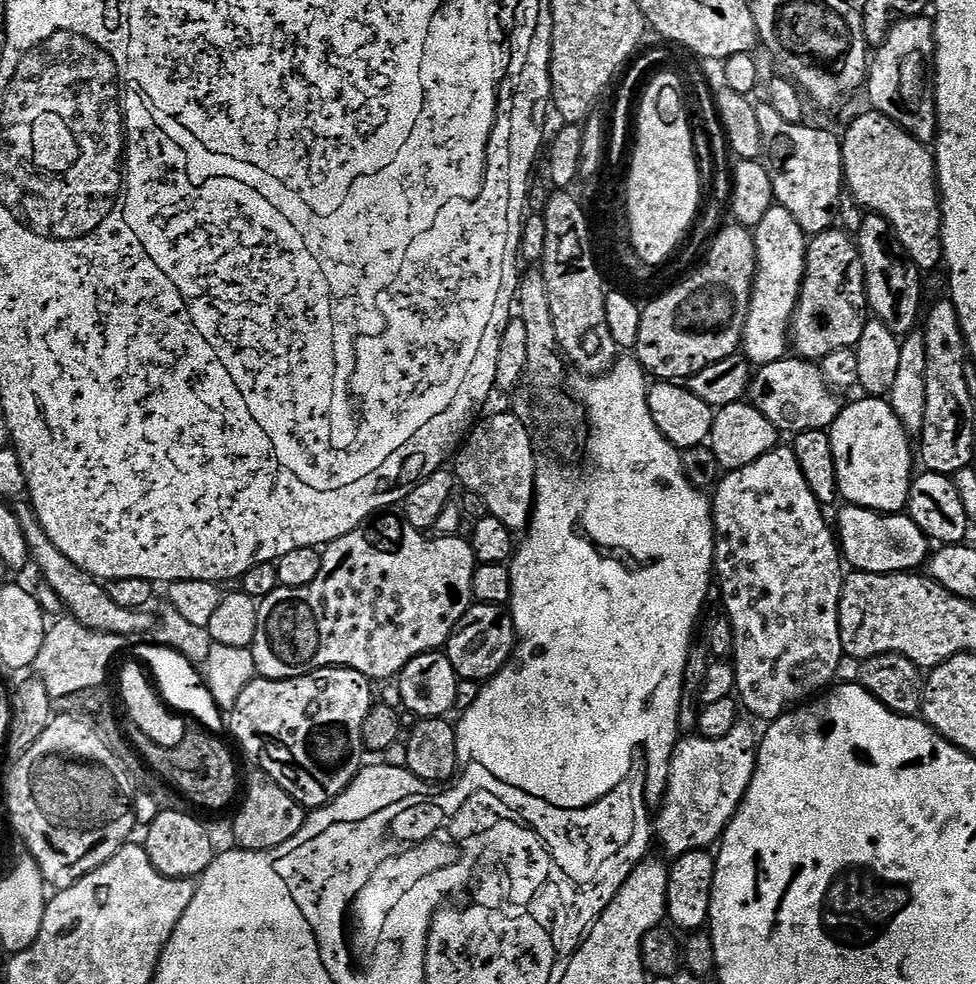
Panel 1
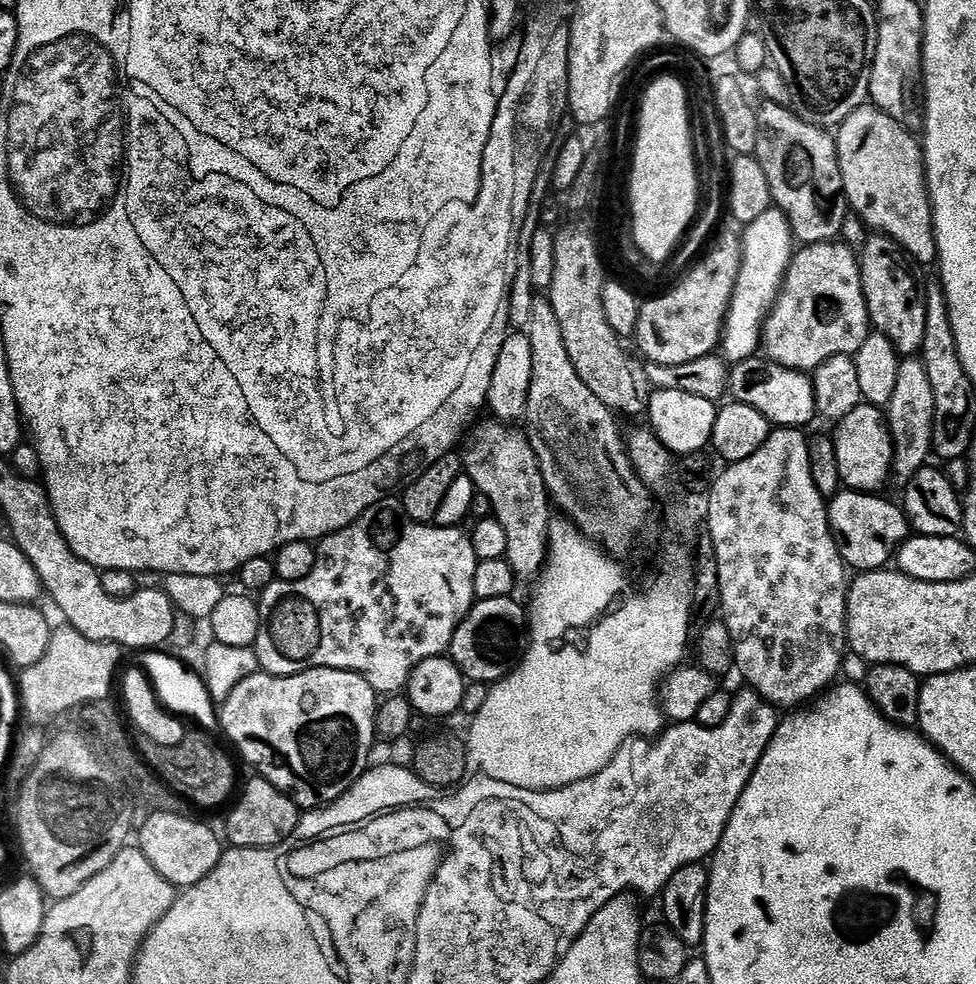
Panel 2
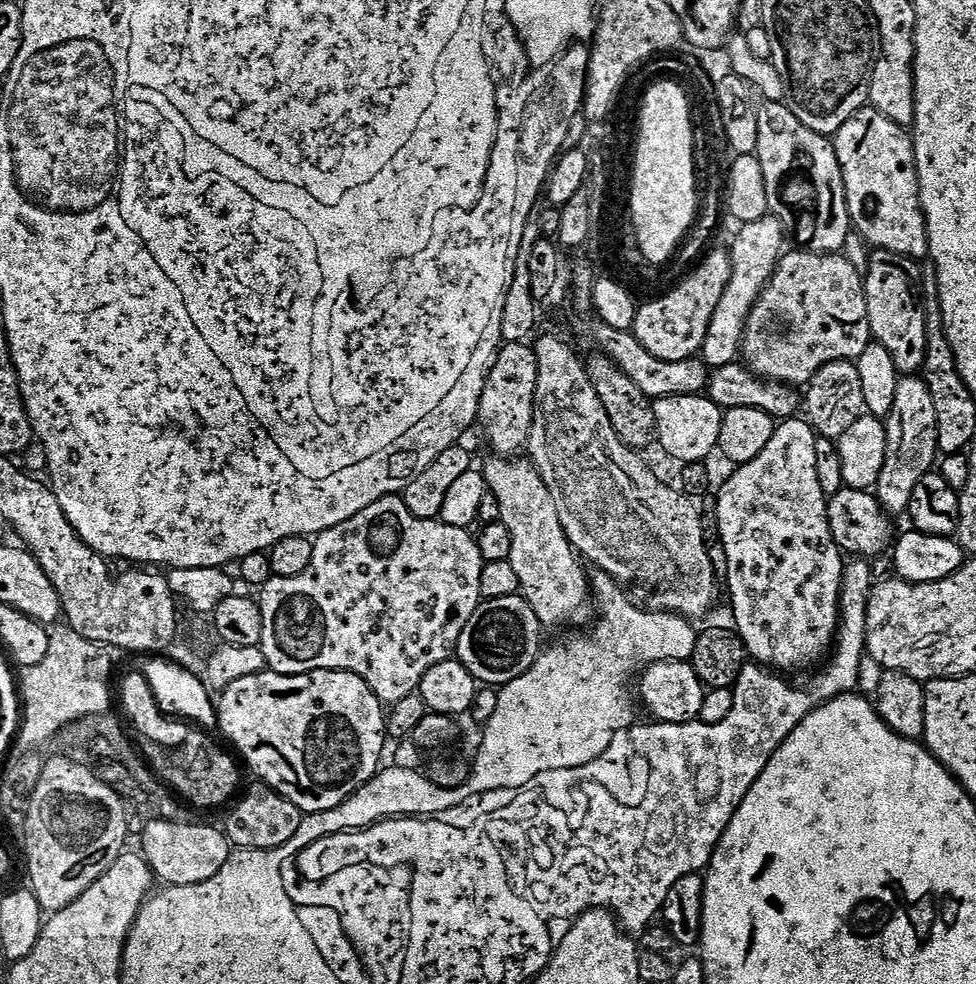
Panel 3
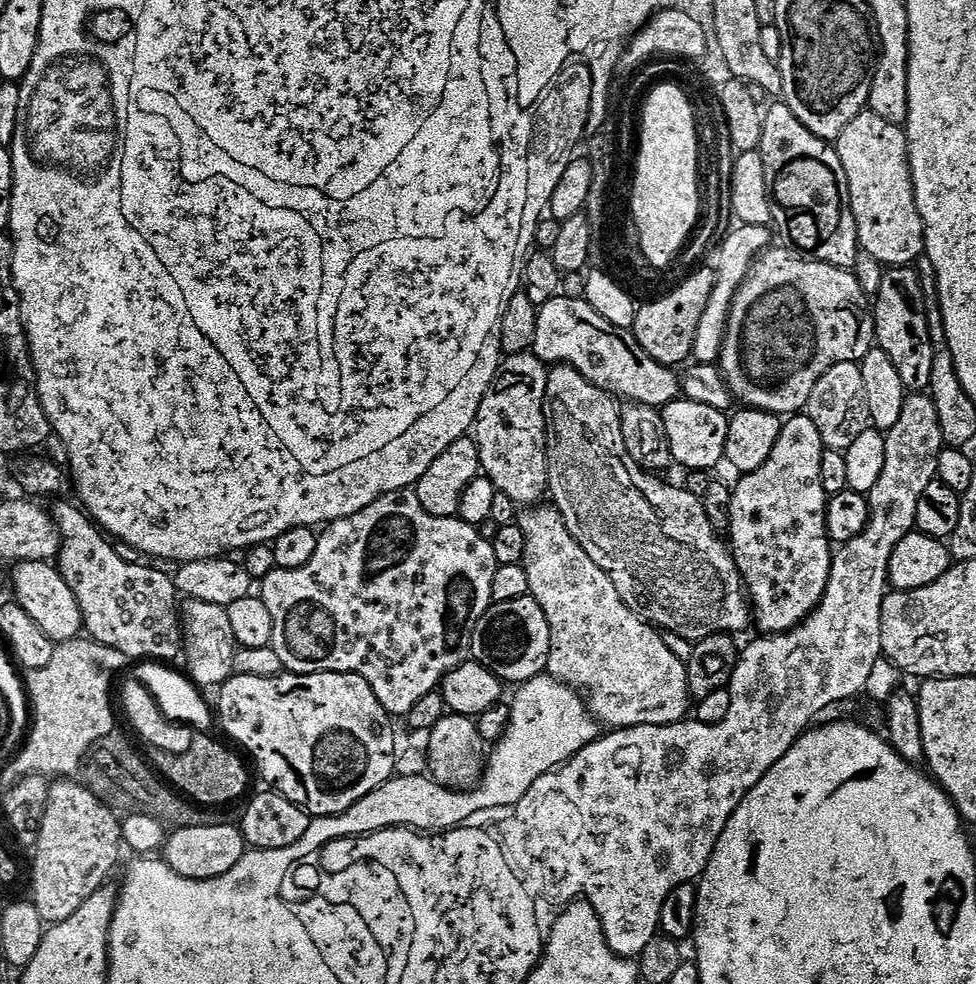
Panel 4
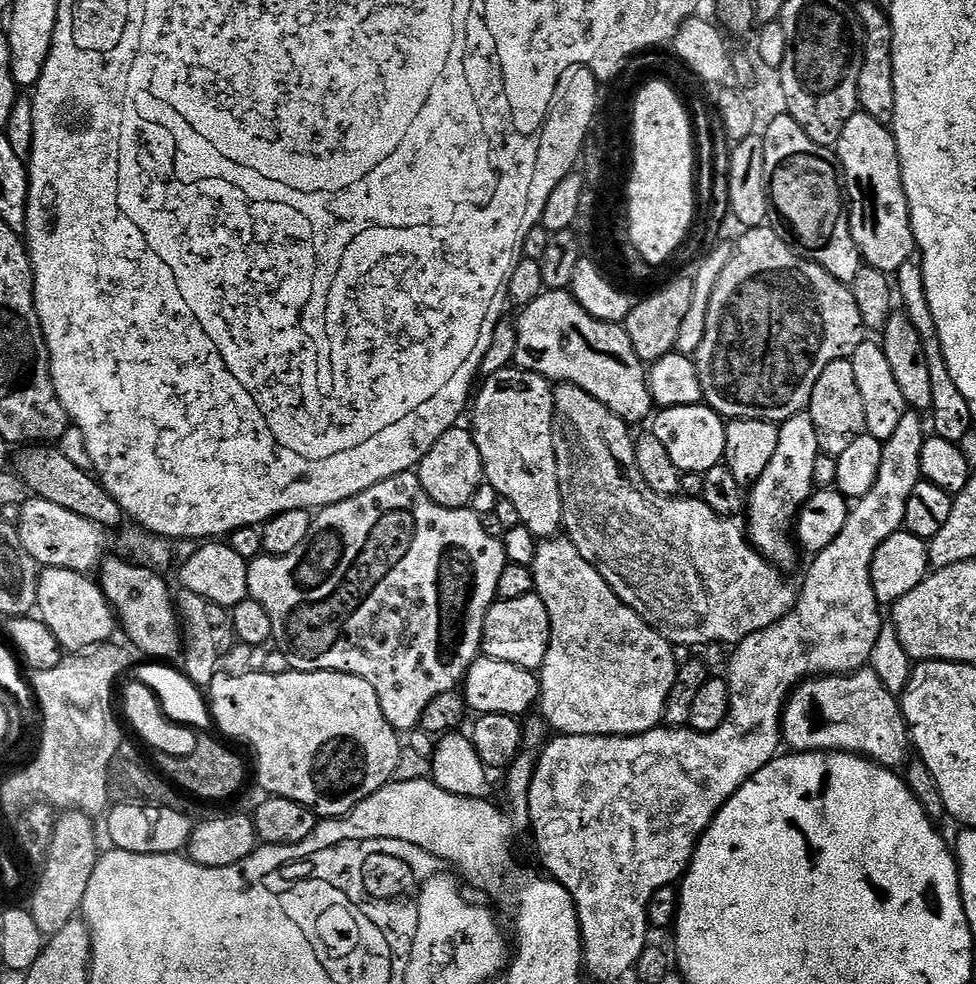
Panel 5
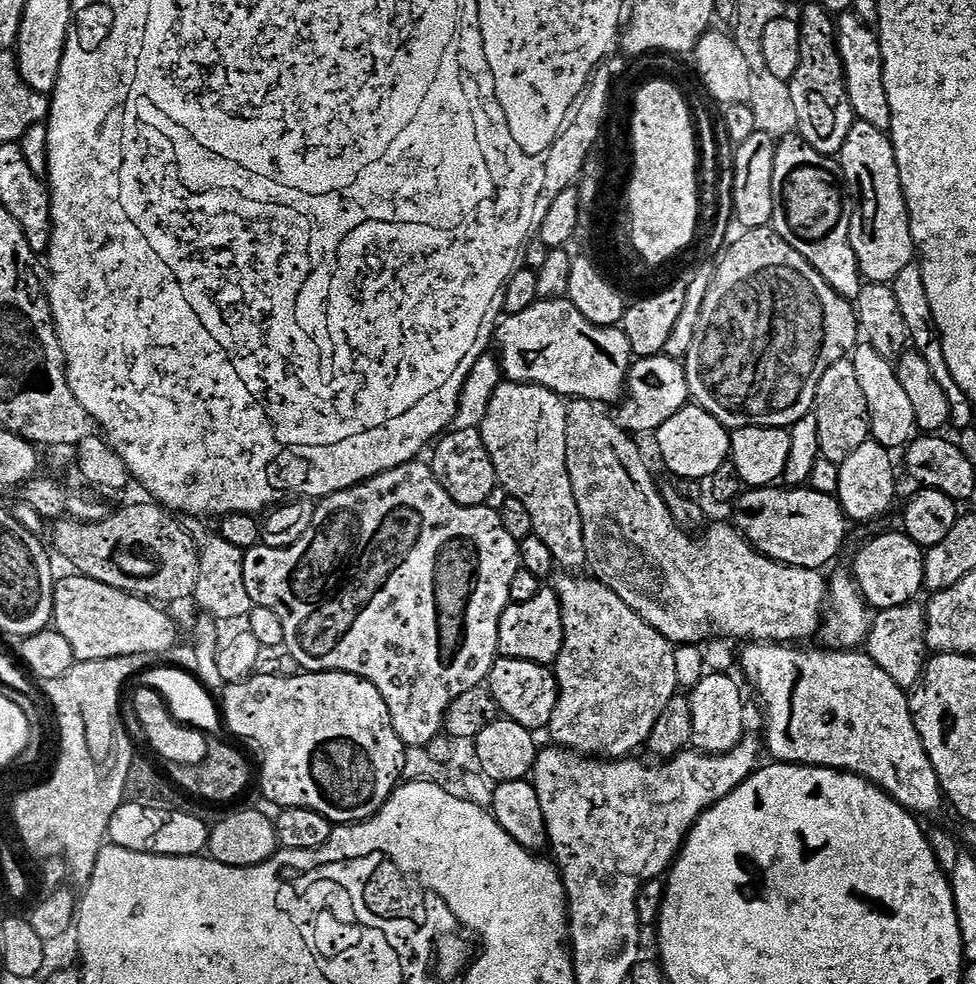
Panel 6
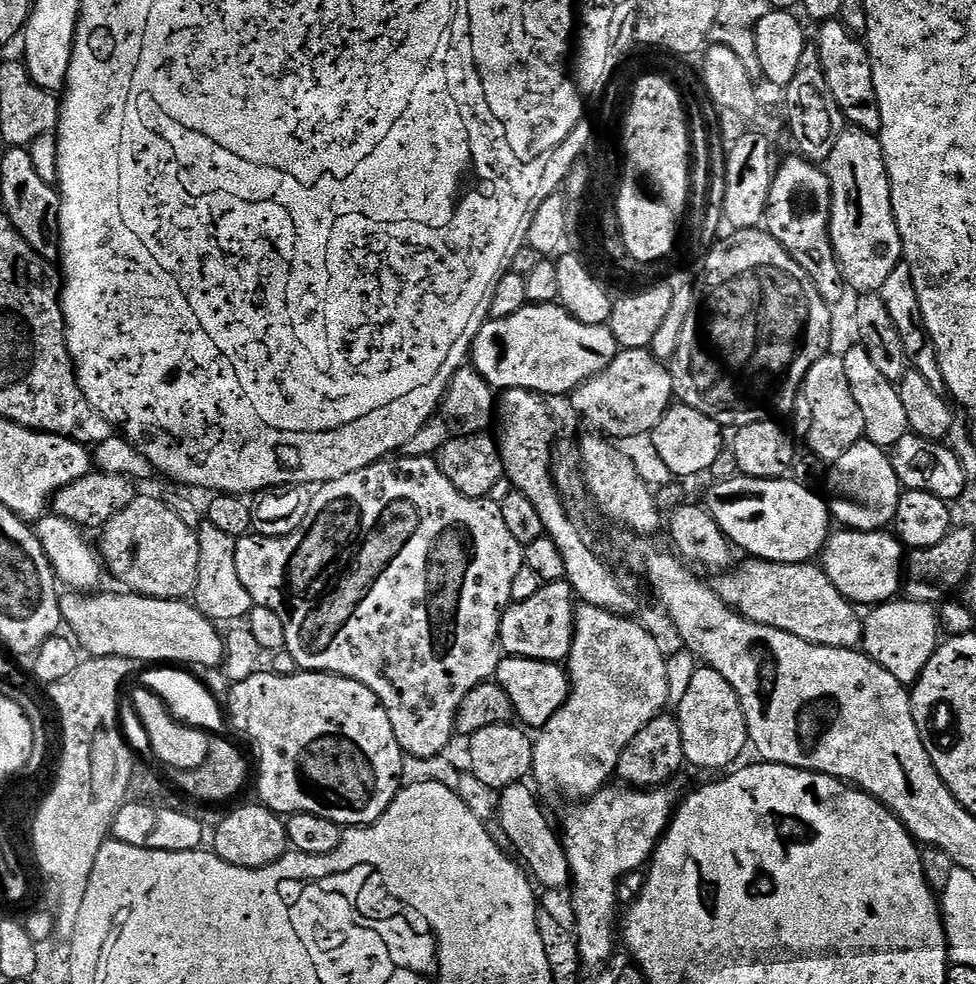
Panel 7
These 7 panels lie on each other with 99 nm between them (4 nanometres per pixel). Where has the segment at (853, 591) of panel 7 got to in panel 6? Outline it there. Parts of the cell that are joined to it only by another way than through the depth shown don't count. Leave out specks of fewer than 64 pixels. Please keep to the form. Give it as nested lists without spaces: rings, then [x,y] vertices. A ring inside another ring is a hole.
[[[903,531],[884,532],[868,540],[856,552],[856,561],[850,565],[860,593],[873,609],[883,610],[913,603],[924,588],[924,552],[920,545],[904,535]]]

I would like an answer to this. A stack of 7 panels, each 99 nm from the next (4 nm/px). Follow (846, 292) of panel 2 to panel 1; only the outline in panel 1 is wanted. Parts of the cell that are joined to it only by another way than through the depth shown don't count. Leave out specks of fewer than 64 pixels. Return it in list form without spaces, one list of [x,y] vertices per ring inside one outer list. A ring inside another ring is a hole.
[[[844,230],[819,232],[808,241],[804,285],[790,325],[790,344],[797,357],[819,362],[834,350],[855,349],[870,319],[864,292],[864,267],[855,239]]]

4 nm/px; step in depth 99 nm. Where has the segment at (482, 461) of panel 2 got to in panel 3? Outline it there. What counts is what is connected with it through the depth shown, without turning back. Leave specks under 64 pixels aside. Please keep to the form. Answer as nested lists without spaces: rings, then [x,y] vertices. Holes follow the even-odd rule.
[[[495,454],[489,457],[484,466],[482,465],[482,473],[487,484],[487,491],[492,492],[498,500],[501,511],[500,521],[506,526],[506,530],[510,530],[508,561],[518,573],[519,595],[523,596],[530,610],[538,614],[540,623],[545,629],[568,628],[571,624],[584,624],[588,619],[591,621],[594,608],[590,603],[589,573],[584,573],[585,565],[578,559],[576,549],[562,530],[562,522],[558,518],[558,506],[554,506],[554,498],[550,498],[550,490],[546,490],[546,482],[542,482],[540,471],[528,458],[509,458]]]

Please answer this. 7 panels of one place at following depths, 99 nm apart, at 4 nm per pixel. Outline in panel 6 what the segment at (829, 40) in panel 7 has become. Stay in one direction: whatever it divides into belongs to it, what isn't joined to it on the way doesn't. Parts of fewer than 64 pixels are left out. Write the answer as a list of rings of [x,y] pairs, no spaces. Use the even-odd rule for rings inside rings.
[[[849,10],[839,13],[836,20],[836,45],[842,58],[844,85],[846,94],[850,98],[853,117],[861,124],[869,124],[885,130],[891,129],[892,115],[884,85],[884,63],[879,35]]]

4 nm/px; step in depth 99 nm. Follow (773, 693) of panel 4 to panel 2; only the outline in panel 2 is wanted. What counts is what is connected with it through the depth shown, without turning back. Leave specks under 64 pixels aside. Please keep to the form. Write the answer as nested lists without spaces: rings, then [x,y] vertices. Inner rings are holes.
[[[904,358],[898,366],[898,382],[894,386],[894,398],[886,405],[888,431],[892,434],[892,460],[894,472],[904,482],[929,463],[928,456],[933,455],[932,435],[934,434],[934,386],[930,386],[930,374],[926,374],[923,359]],[[744,691],[733,699],[730,714],[722,726],[701,728],[699,724],[689,722],[675,729],[676,736],[664,734],[654,743],[646,738],[628,740],[620,758],[614,758],[610,770],[596,782],[558,792],[556,822],[568,822],[562,826],[562,832],[568,842],[568,852],[576,858],[574,862],[564,864],[576,864],[574,870],[586,874],[586,878],[580,876],[582,880],[620,880],[623,893],[632,888],[659,893],[678,870],[707,861],[720,845],[732,811],[776,733],[777,709],[765,703],[756,692]]]

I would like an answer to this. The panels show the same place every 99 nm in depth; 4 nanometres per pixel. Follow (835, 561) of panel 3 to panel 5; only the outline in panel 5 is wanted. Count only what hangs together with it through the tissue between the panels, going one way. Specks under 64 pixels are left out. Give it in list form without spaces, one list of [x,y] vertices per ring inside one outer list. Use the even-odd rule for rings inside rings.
[[[791,416],[779,425],[778,450],[770,460],[770,466],[751,485],[746,500],[746,535],[753,548],[770,564],[781,570],[789,570],[796,564],[798,544],[794,539],[794,525],[800,509],[814,491],[814,462],[822,455],[818,442],[818,430],[814,430],[811,416]]]

